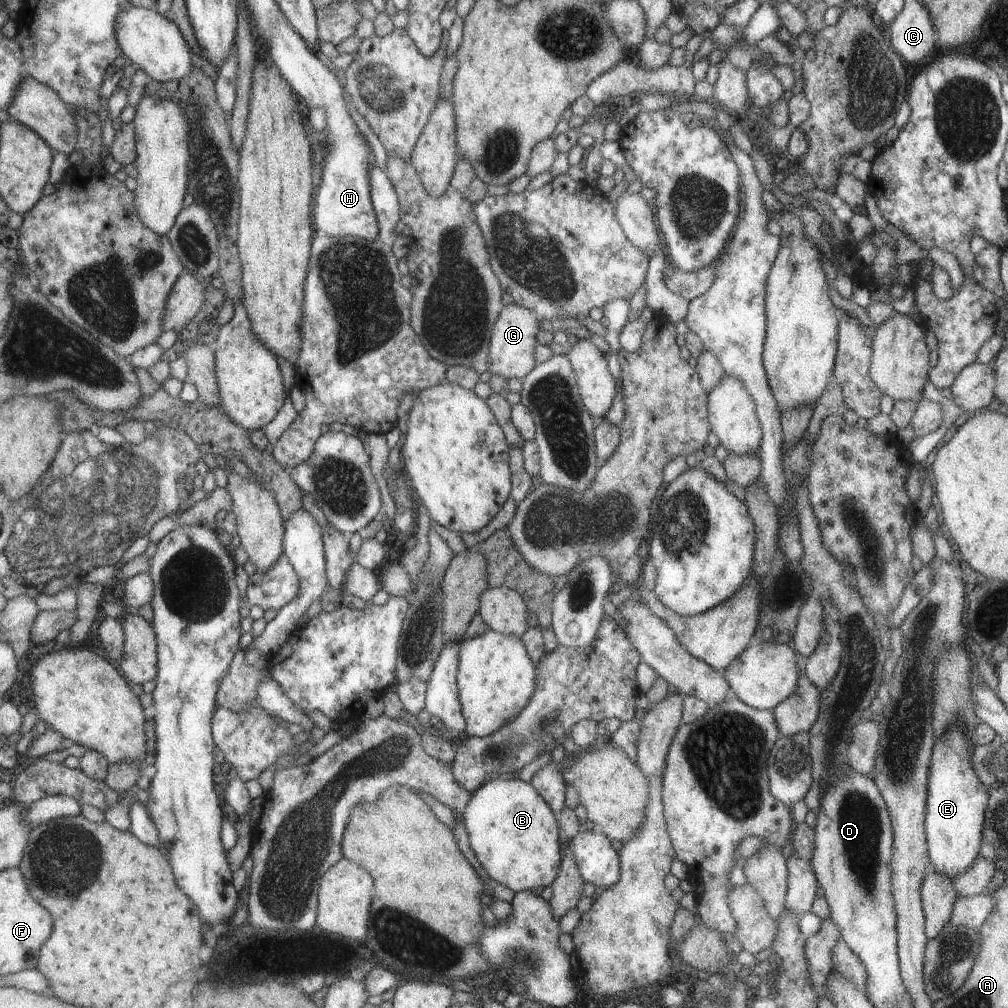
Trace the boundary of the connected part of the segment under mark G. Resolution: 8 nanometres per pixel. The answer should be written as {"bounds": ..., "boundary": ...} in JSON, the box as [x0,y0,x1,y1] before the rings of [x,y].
{"bounds":[488,303,540,380],"boundary":[[[515,303],[506,304],[497,315],[494,322],[490,345],[488,348],[488,371],[491,374],[499,374],[509,380],[520,378],[531,370],[536,362],[534,361],[534,348],[537,344],[537,332],[540,330],[540,318],[525,307]]]}

